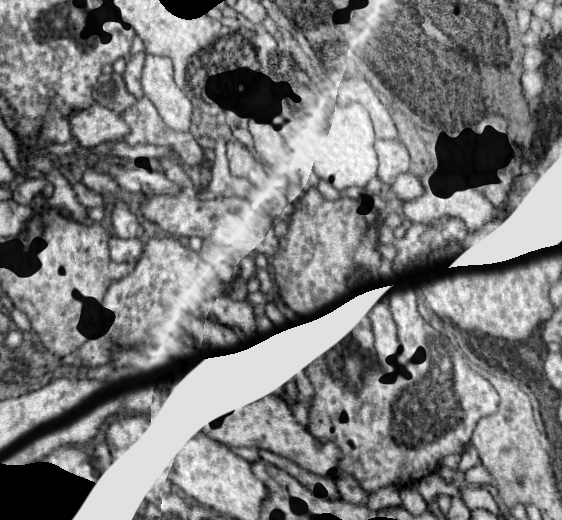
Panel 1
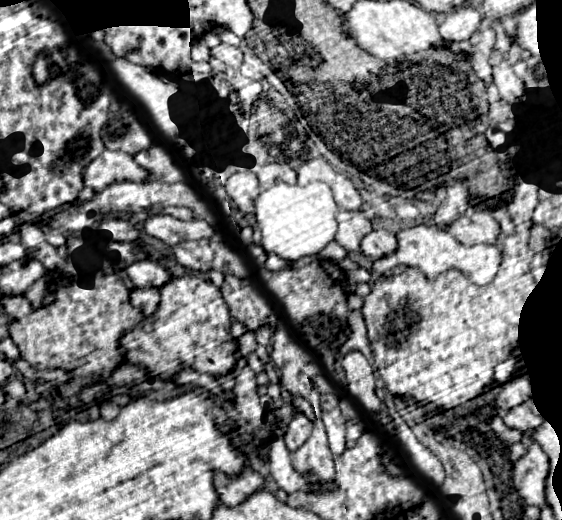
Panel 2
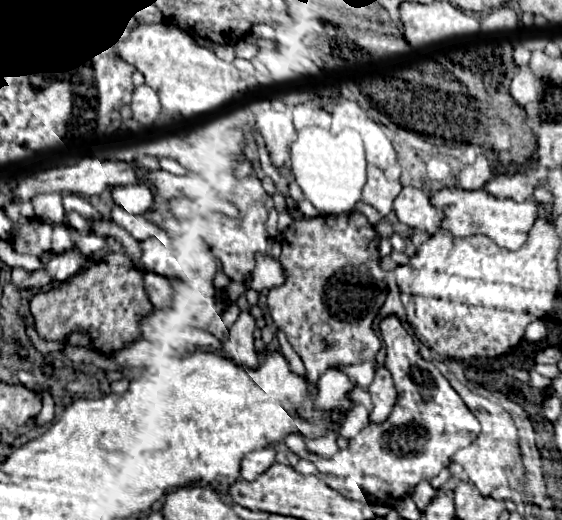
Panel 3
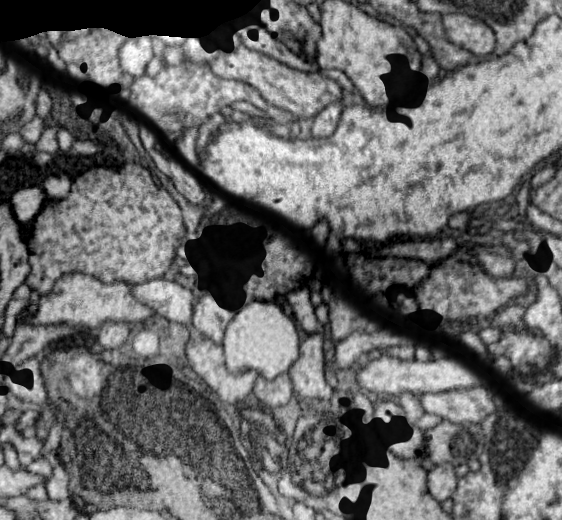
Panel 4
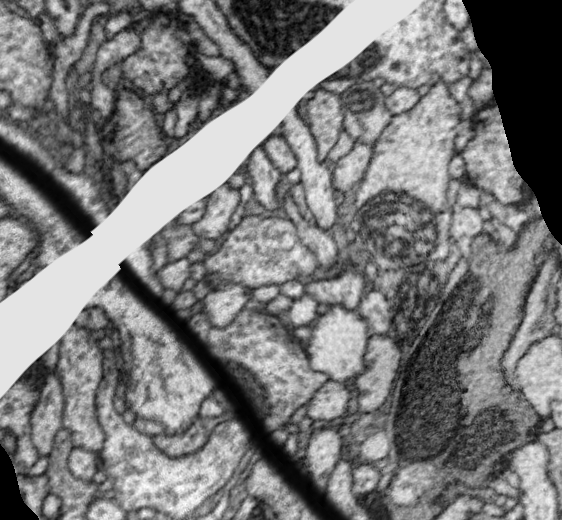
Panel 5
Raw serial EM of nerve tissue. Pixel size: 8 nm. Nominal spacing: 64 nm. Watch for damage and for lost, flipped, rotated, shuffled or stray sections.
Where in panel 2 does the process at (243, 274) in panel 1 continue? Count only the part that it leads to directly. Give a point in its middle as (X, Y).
(248, 343)

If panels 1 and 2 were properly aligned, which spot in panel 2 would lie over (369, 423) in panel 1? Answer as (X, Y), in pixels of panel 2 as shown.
(349, 466)

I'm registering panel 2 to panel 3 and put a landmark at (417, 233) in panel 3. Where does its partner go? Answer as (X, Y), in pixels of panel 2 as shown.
(391, 272)

